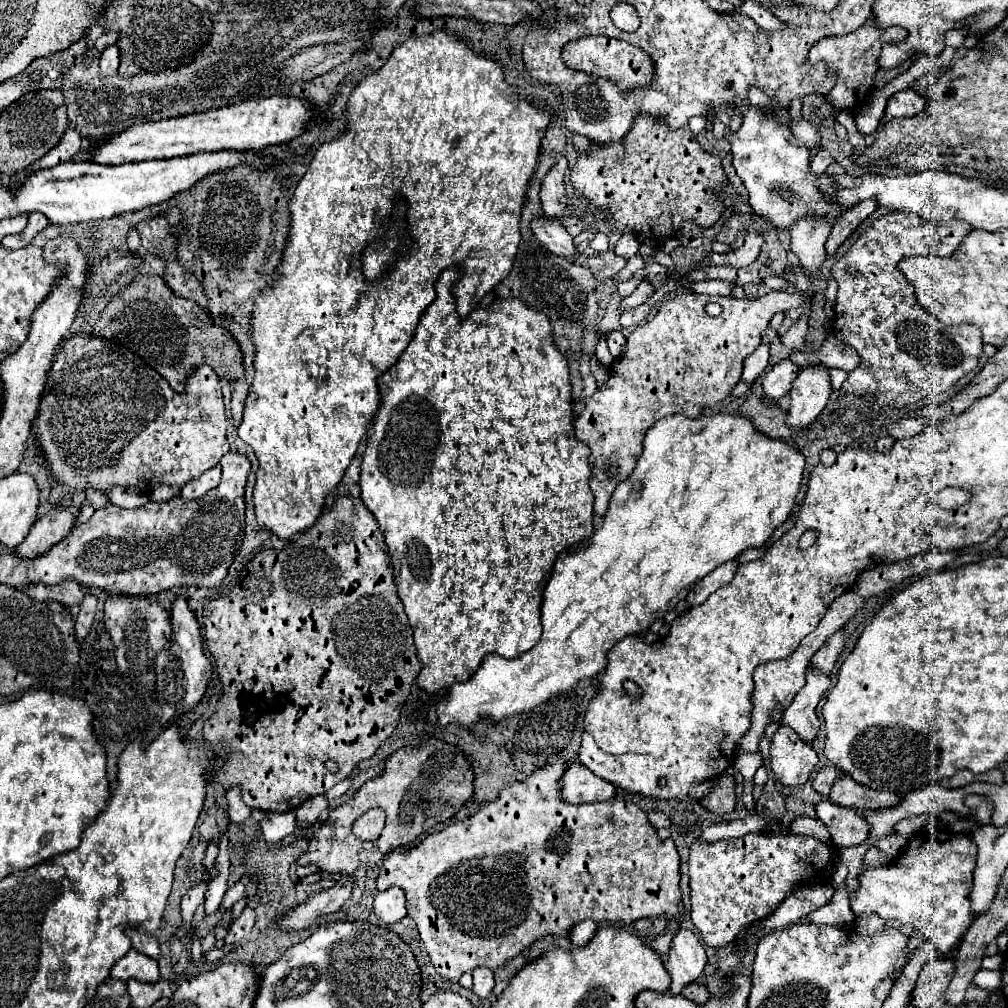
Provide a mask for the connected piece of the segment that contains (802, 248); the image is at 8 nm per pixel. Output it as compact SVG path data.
M802 220L796 224L796 228L790 232L790 250L798 256L800 266L808 272L808 276L816 274L822 264L826 262L824 244L828 240L828 234L834 226L834 220Z

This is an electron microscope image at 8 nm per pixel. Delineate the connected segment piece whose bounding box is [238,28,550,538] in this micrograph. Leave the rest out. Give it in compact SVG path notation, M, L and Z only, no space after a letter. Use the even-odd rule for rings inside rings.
M444 28L434 30L426 36L408 38L400 46L392 50L392 56L388 62L376 70L374 74L366 76L362 82L358 82L348 98L346 110L346 130L328 142L324 142L318 152L314 154L314 160L300 180L292 200L290 200L290 238L286 244L284 258L280 262L280 268L276 270L276 284L272 288L266 288L254 304L252 312L252 340L256 344L256 378L252 382L252 388L246 398L244 418L238 428L238 436L254 448L254 454L258 456L260 468L256 472L256 486L254 486L254 506L256 506L256 522L274 532L278 538L292 538L296 532L304 532L312 528L312 524L318 520L318 516L324 510L326 496L342 482L344 470L348 468L350 460L356 456L356 450L368 430L368 424L380 404L380 394L376 388L376 378L384 374L392 364L396 364L398 356L406 350L406 346L412 340L412 334L416 330L420 314L432 304L434 300L434 282L438 276L450 268L458 266L462 268L462 278L454 284L454 296L458 304L458 314L466 316L474 310L474 306L482 300L486 292L490 292L502 278L508 276L512 270L512 262L520 244L520 216L526 202L526 190L528 182L536 168L536 156L540 154L540 142L546 132L546 126L550 122L550 112L546 106L536 106L530 100L526 100L522 94L516 92L506 82L506 68L472 50L470 44L466 44L462 38L458 38L454 32L448 32ZM404 196L408 202L408 226L410 236L414 240L412 248L386 272L386 278L380 278L380 282L368 284L364 282L362 270L360 270L360 254L366 248L366 244L380 240L384 236L384 228L390 220L390 212L394 208L394 198Z

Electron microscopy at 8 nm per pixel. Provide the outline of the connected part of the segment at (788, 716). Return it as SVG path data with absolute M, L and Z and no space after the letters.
M808 666L806 686L796 694L796 698L784 712L782 724L788 724L790 728L794 728L806 742L812 742L818 732L820 722L816 716L816 706L822 700L822 696L826 694L826 690L830 688L830 684L832 682L828 676L824 676L816 668Z

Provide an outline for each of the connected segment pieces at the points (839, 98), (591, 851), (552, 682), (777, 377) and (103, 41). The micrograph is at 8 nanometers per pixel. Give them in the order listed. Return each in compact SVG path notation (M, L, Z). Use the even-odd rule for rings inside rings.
M868 18L852 34L830 36L830 38L818 40L808 54L808 62L810 64L824 62L830 76L834 76L834 86L832 86L830 92L824 94L824 100L828 100L828 104L834 110L854 110L858 104L862 104L862 100L866 100L866 96L872 90L874 74L880 68L878 60L880 60L882 44L900 44L904 40L906 40L904 28L876 28L874 18Z
M552 760L552 764L546 764L546 768L538 768L526 782L504 788L494 802L490 802L488 806L478 810L474 816L454 822L454 824L446 826L444 830L426 836L426 840L420 842L412 850L396 852L396 854L390 854L388 858L384 858L378 880L376 880L378 890L386 890L392 884L396 884L406 892L408 916L410 916L410 908L412 908L412 920L416 920L416 926L420 930L422 942L426 944L430 962L434 964L436 972L442 978L458 982L458 978L464 972L472 972L478 966L486 966L496 972L498 968L502 968L506 964L506 960L518 956L522 950L530 948L534 942L542 940L544 936L570 936L572 928L576 924L580 924L582 920L628 926L640 918L664 916L668 920L676 920L676 914L680 914L680 910L678 910L678 906L682 902L682 892L678 886L680 884L680 856L676 852L674 840L668 838L668 840L660 842L656 836L656 828L648 820L648 814L642 812L638 804L626 802L616 796L606 802L594 802L594 804L580 804L580 806L564 804L558 796L558 778L560 778L560 774L564 774L564 768L566 768L564 762Z
M714 414L714 416L702 416L696 420L688 420L686 416L670 416L666 420L656 422L644 436L644 450L636 462L634 472L618 484L618 488L614 490L610 504L608 504L608 512L602 518L600 528L596 528L592 532L592 536L588 540L582 540L580 544L570 546L568 550L562 550L560 556L556 558L554 564L554 572L552 578L544 590L544 600L542 600L542 636L538 640L538 644L534 648L530 648L528 652L520 654L518 658L502 658L500 654L488 654L480 668L476 670L476 674L468 680L468 682L460 682L454 684L452 690L448 690L446 698L442 698L436 706L438 712L438 724L440 726L448 726L448 724L458 724L462 728L470 728L474 724L478 724L480 720L488 718L494 724L500 724L504 718L514 716L514 714L522 714L522 712L530 712L532 708L544 704L546 700L550 700L552 696L560 694L560 692L570 692L572 688L576 688L576 684L582 678L592 678L596 676L600 670L606 668L608 664L608 650L612 650L616 646L616 642L620 642L626 636L636 636L642 630L646 632L656 620L664 618L664 612L670 610L670 600L676 598L676 602L680 602L680 598L686 596L688 588L692 588L696 582L700 582L708 572L712 572L714 568L718 568L720 564L734 560L742 550L746 548L758 548L762 546L768 536L788 518L792 506L794 506L794 498L800 490L800 482L802 482L802 470L804 470L804 456L790 444L786 444L784 440L774 440L768 438L760 432L756 432L750 424L750 420L738 416L738 414Z
M780 360L766 372L766 376L762 380L762 390L768 398L780 400L782 396L786 396L790 392L796 376L798 376L798 366L790 360Z
M106 32L106 34L102 34L102 36L94 42L94 48L98 50L98 54L102 54L102 50L106 50L108 46L112 46L116 40L118 40L118 34L114 34L114 32Z

